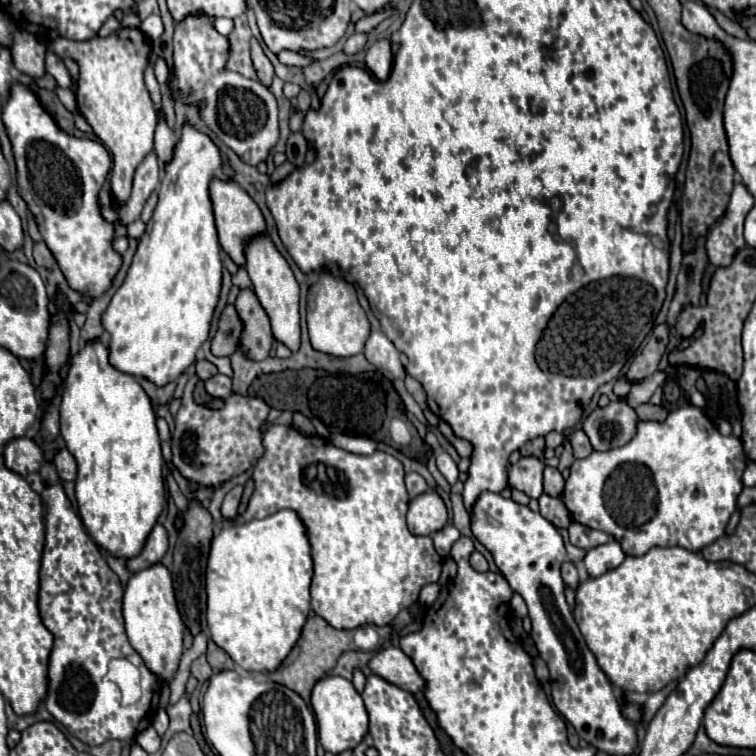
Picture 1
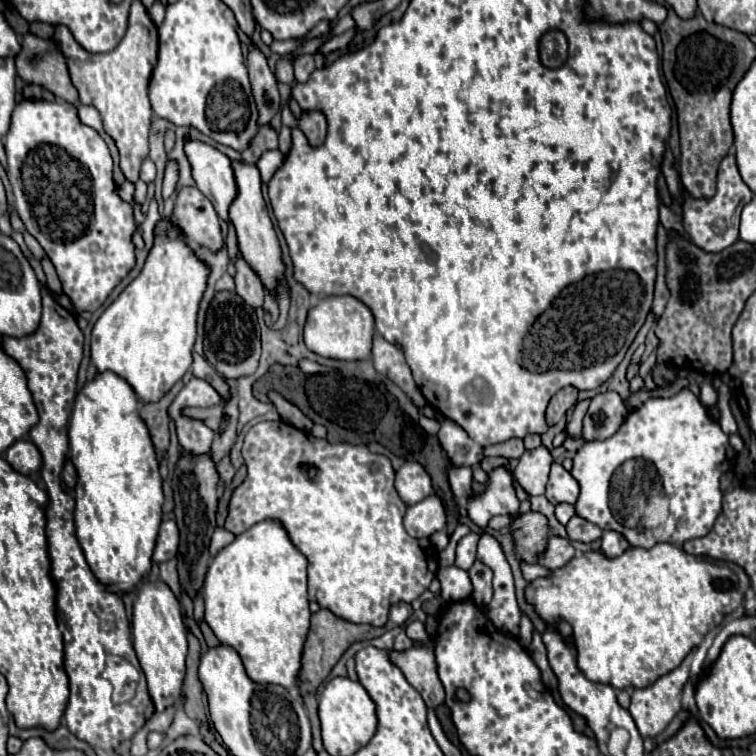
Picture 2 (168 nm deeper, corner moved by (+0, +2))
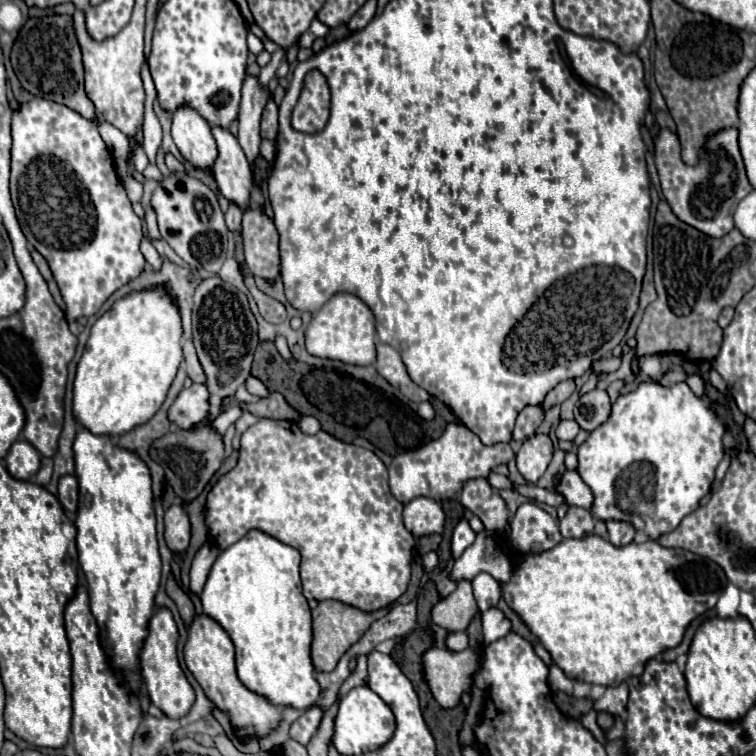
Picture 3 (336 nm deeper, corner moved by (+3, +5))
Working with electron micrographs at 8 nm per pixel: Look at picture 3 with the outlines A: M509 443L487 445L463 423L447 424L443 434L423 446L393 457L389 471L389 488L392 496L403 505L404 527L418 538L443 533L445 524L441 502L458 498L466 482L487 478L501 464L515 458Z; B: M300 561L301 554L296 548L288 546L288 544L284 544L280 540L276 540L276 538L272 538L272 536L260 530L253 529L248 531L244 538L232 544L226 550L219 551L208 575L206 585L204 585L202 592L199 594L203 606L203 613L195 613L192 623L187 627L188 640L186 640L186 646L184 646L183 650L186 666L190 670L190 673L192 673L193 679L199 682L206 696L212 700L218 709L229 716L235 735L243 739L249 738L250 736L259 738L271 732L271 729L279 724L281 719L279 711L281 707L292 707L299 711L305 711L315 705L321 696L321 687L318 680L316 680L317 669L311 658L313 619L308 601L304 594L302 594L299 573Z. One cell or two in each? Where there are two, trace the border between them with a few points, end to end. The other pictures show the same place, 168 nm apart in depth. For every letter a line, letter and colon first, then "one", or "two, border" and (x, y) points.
A: two, border (440, 503), (431, 497), (419, 496), (414, 497), (403, 505)
B: two, border (203, 613), (213, 618), (233, 643), (235, 672), (239, 680), (279, 708)

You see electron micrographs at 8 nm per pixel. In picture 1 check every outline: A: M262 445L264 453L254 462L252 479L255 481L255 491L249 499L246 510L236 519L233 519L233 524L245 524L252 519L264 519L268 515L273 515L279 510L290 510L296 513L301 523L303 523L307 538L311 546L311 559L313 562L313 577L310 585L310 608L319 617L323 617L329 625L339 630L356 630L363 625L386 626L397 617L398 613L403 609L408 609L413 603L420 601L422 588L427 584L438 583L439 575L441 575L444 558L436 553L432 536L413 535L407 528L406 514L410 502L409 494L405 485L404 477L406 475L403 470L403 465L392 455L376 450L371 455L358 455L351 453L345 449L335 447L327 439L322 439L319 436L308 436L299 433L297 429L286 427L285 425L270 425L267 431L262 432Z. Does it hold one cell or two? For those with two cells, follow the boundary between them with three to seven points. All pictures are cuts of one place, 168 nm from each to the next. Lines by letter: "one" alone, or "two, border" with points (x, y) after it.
A: one

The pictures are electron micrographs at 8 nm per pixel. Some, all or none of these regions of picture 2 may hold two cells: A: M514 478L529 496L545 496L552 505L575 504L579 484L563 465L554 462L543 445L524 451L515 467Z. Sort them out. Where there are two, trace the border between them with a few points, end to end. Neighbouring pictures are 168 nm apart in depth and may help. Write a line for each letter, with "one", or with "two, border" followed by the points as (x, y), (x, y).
A: two, border (553, 461), (550, 464), (547, 475), (545, 495)

